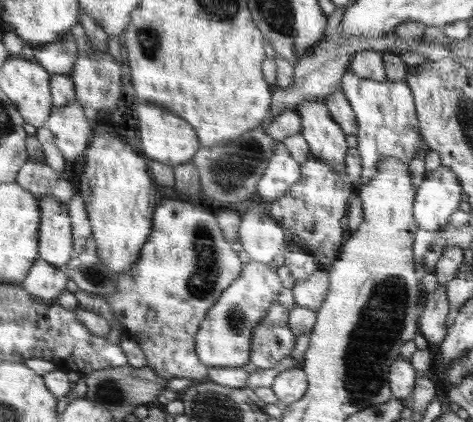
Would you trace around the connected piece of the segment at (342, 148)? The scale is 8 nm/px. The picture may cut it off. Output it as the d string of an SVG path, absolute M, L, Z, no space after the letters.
M325 100L308 101L296 108L302 118L302 137L308 143L312 155L320 157L328 167L345 171L346 152L349 149L346 135L330 117Z

